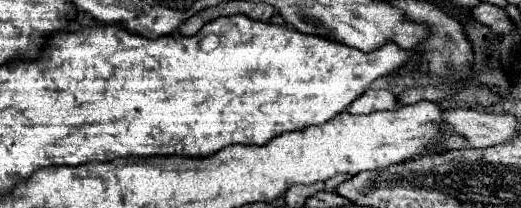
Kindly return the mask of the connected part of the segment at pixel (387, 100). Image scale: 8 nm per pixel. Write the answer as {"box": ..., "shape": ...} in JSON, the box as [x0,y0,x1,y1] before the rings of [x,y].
{"box":[348,87,398,115],"shape":[[[384,87],[384,89],[366,89],[364,95],[360,95],[360,99],[356,99],[350,107],[348,113],[352,115],[368,115],[374,111],[388,111],[388,109],[396,109],[398,101],[396,95]]]}

